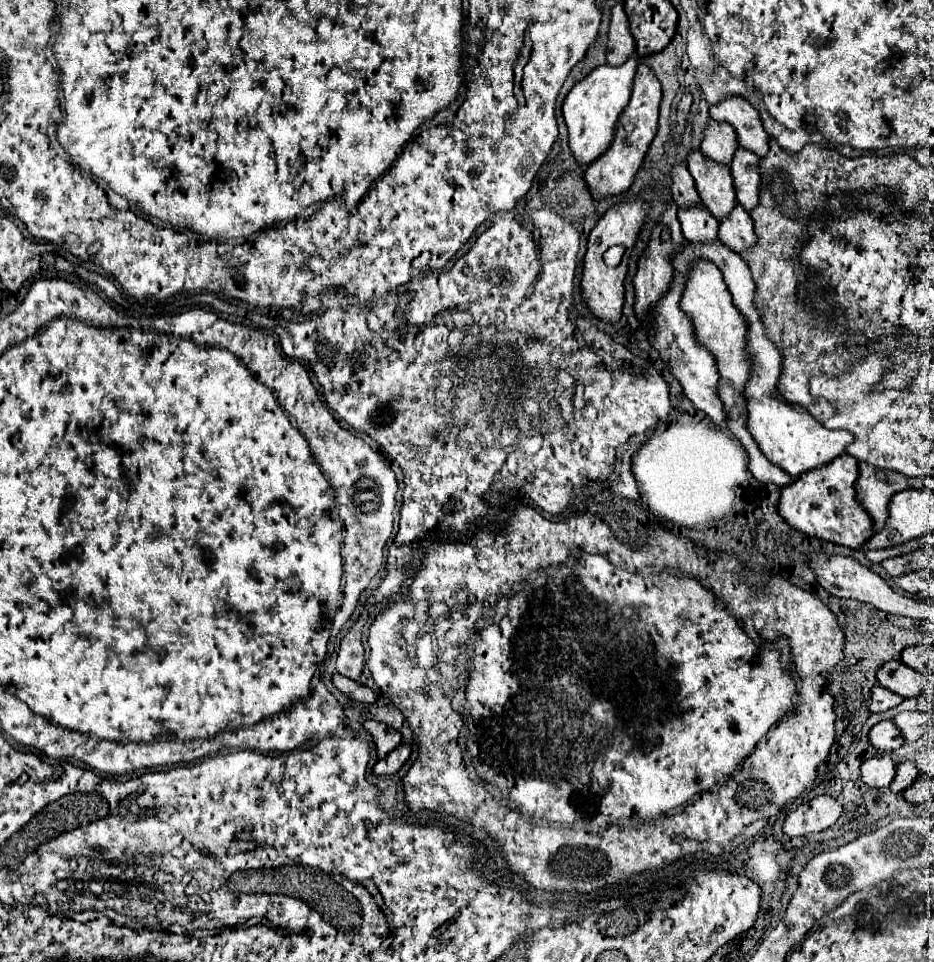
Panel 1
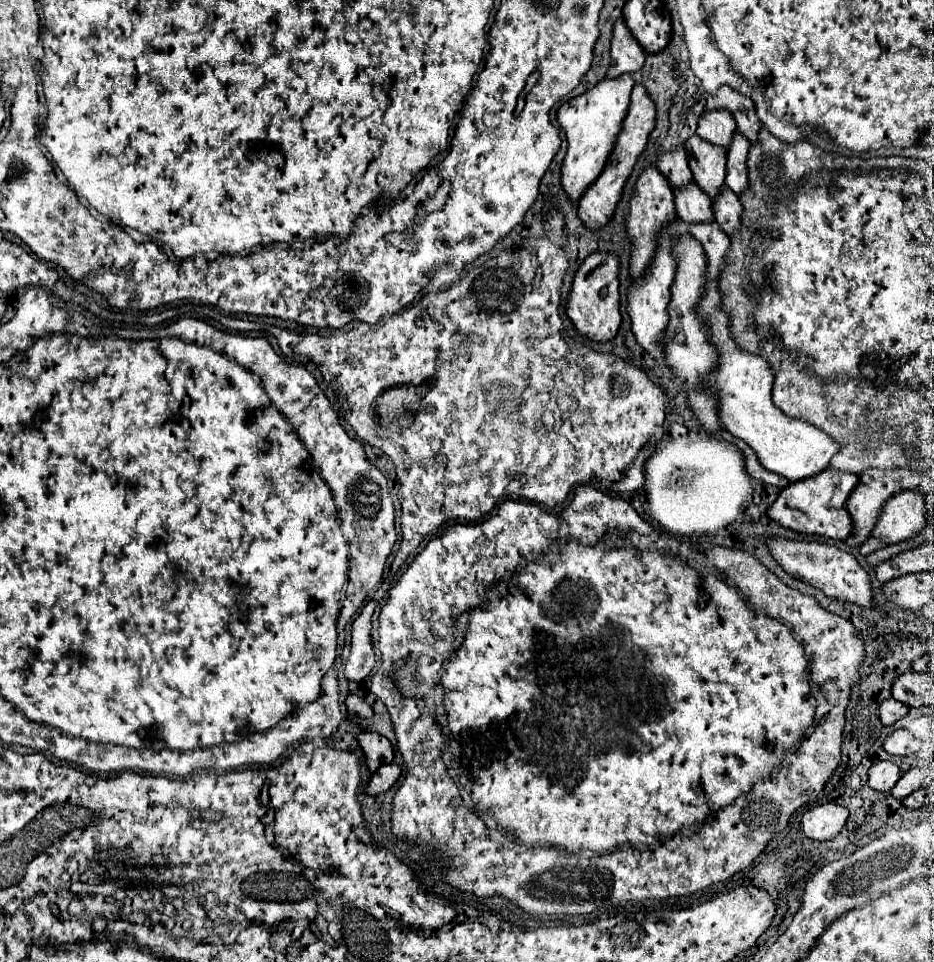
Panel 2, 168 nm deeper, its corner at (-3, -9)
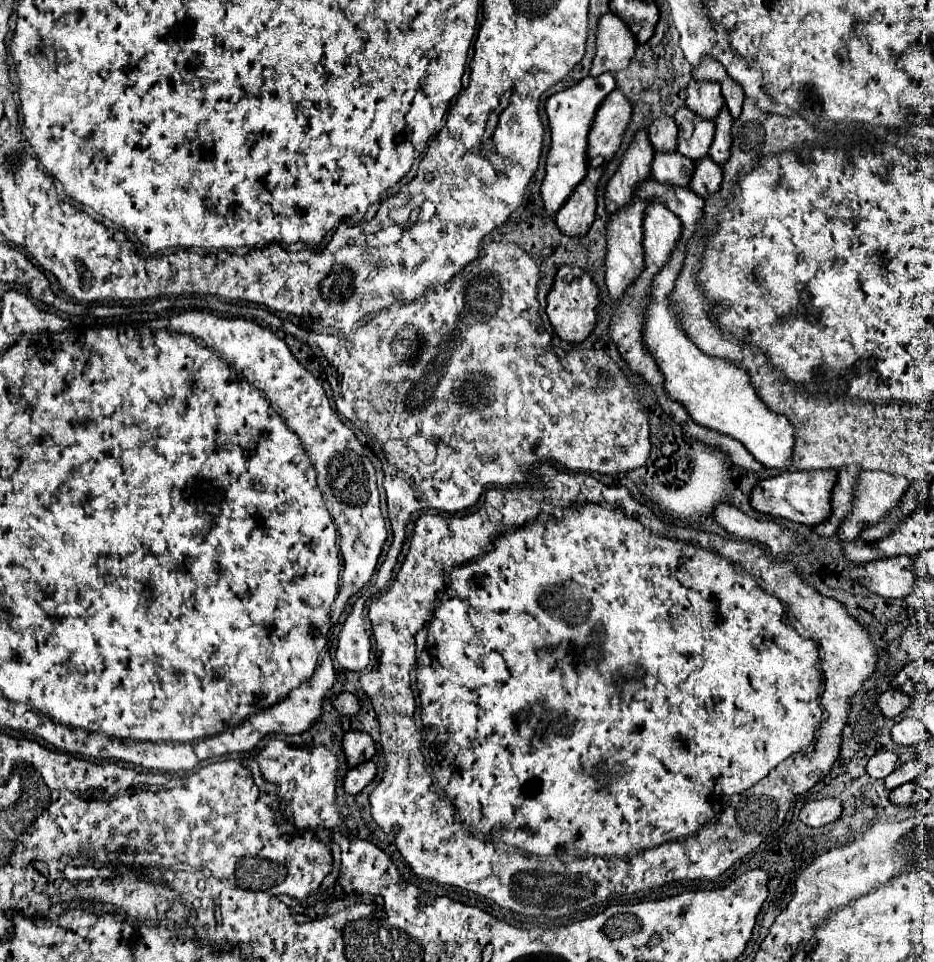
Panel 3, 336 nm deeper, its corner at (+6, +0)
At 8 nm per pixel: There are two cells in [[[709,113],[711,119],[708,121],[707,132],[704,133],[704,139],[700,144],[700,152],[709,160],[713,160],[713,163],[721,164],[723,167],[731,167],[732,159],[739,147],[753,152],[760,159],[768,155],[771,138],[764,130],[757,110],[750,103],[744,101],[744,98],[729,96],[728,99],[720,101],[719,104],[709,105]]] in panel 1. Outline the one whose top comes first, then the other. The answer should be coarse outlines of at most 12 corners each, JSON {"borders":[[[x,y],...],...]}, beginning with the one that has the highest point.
{"borders":[[[740,96],[709,105],[711,119],[730,124],[739,147],[760,159],[770,136]],[[708,121],[700,152],[731,167],[739,144],[730,124]]]}

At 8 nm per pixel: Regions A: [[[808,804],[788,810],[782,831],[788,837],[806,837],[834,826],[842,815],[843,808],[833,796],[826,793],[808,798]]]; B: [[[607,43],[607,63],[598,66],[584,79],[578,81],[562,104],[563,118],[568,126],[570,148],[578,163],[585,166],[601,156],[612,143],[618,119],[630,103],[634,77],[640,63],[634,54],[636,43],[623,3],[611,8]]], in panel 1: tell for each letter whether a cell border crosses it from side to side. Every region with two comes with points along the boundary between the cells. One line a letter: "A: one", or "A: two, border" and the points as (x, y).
A: one
B: two, border (633, 54), (619, 65), (606, 63)

